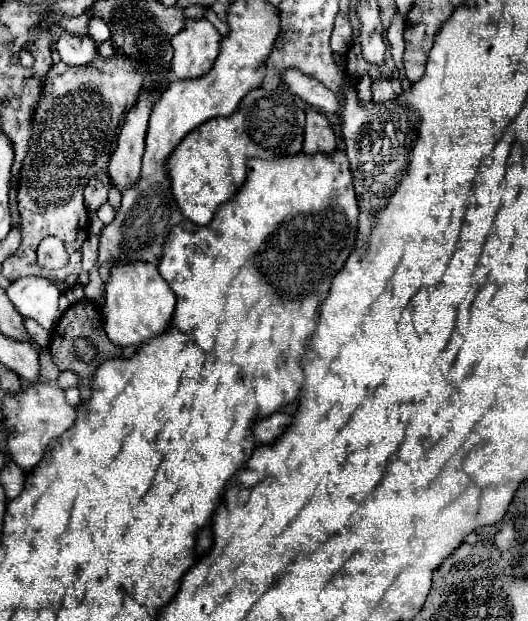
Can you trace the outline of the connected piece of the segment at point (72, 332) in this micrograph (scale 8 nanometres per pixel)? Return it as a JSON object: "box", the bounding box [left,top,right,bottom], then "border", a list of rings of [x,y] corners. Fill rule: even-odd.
{"box":[50,300,122,404],"border":[[[80,300],[80,302],[76,302],[76,304],[72,304],[72,306],[64,312],[64,316],[60,318],[58,326],[54,328],[52,340],[50,340],[50,354],[52,354],[54,364],[56,364],[60,370],[72,370],[72,372],[76,372],[76,374],[82,378],[80,388],[78,388],[78,390],[80,390],[80,396],[82,396],[82,404],[84,404],[84,402],[90,398],[90,394],[92,394],[90,380],[92,380],[96,368],[98,368],[100,364],[104,364],[104,362],[110,358],[108,354],[120,356],[120,352],[122,352],[122,348],[112,346],[112,342],[108,340],[108,336],[106,336],[106,332],[104,332],[104,322],[102,322],[100,310],[98,310],[92,302],[88,302],[88,300]],[[78,338],[88,340],[88,342],[98,350],[96,356],[94,356],[90,362],[82,360],[80,354],[74,350],[74,340],[78,340]]]}

